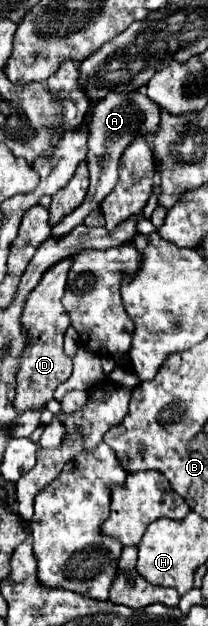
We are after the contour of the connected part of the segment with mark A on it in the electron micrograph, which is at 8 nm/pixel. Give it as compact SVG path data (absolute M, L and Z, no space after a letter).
M131 90L131 92L107 92L105 98L93 102L87 128L89 128L89 138L87 138L87 164L91 172L91 184L89 192L79 208L75 208L71 214L67 214L55 228L53 236L65 236L69 234L75 226L83 224L83 218L101 206L103 198L113 190L117 178L119 178L119 160L121 154L127 150L127 144L135 140L137 136L153 136L159 130L159 112L161 108L143 92L143 90Z

